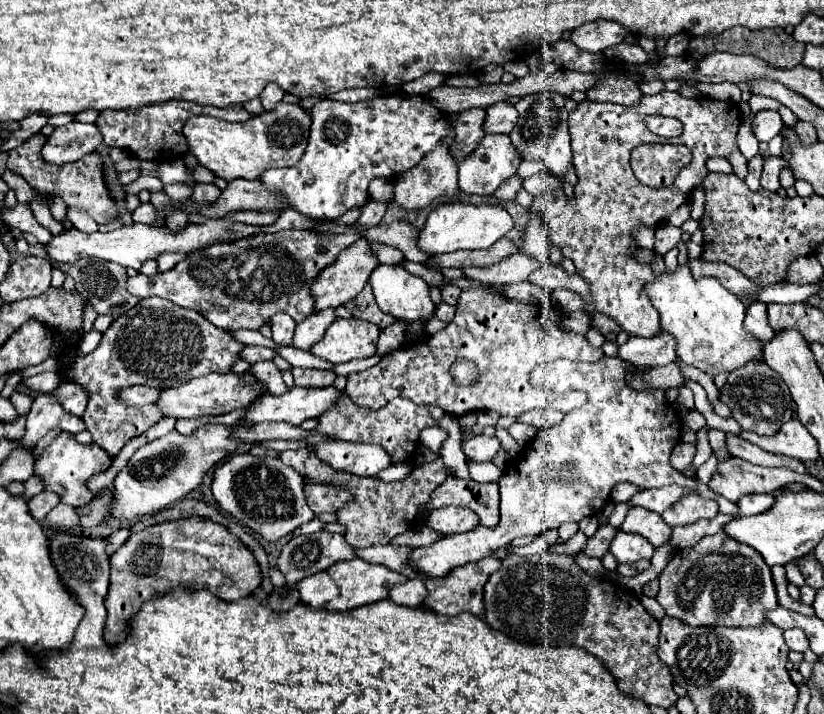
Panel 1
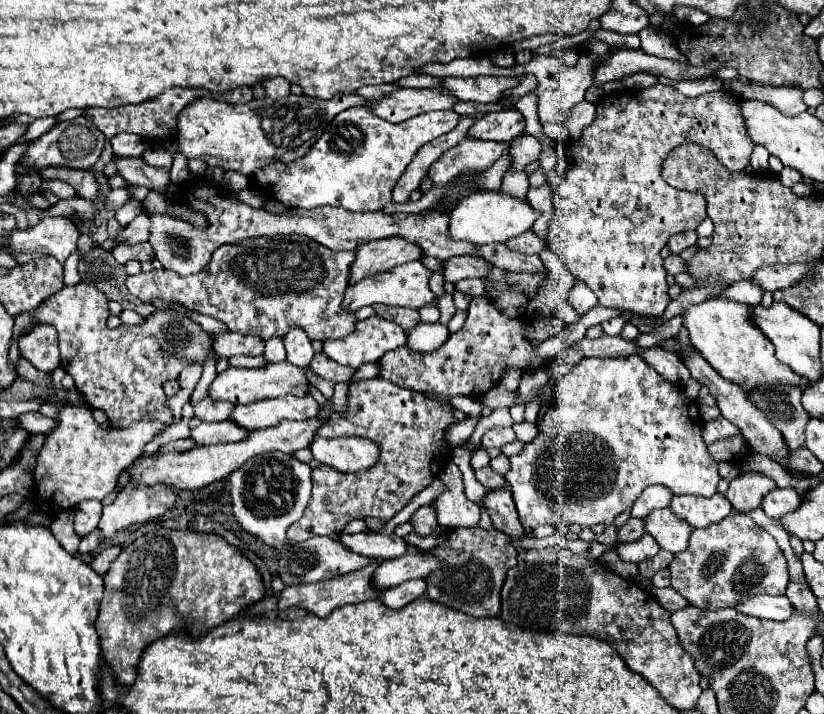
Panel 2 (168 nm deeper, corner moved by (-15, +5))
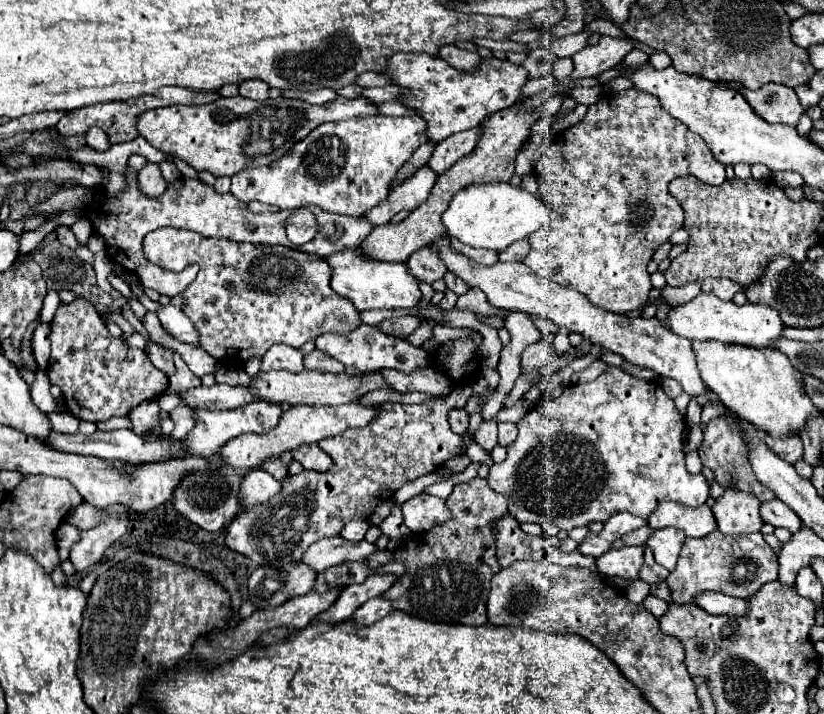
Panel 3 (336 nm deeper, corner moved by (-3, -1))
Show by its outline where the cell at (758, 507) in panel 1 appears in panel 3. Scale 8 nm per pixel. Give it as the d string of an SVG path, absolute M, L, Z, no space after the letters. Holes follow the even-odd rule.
M778 499L768 501L768 503L762 503L760 513L762 513L764 523L770 523L774 527L786 527L792 533L802 527L800 517L786 503L780 503Z

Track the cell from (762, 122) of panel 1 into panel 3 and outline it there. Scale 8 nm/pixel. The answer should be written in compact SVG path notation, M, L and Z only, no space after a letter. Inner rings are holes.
M768 83L762 85L760 89L738 89L742 97L752 105L754 113L758 117L764 117L768 123L782 123L782 125L792 125L796 127L800 121L800 115L804 113L804 107L800 105L796 93L792 87L780 85L780 83Z

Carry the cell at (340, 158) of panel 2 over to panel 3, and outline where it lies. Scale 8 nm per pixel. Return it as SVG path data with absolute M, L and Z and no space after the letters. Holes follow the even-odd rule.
M376 115L376 117L358 117L356 121L322 123L316 129L312 129L312 133L308 133L302 141L298 141L284 157L280 157L280 161L236 173L232 177L230 191L244 203L260 201L276 205L280 209L298 209L298 207L316 205L330 213L360 217L362 213L376 207L388 197L388 187L396 171L404 165L406 159L410 159L410 155L424 141L426 141L426 123L418 115L406 115L406 117Z

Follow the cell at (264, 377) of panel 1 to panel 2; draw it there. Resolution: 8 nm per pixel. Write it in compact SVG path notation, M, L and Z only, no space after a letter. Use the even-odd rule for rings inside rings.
M260 355L260 357L232 357L230 365L238 365L238 367L262 367L262 365L268 365L268 363Z

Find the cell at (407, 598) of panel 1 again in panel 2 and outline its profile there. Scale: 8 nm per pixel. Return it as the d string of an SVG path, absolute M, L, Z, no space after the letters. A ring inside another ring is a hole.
M412 579L412 581L406 581L402 585L396 585L392 589L386 589L380 599L382 599L382 603L386 603L392 609L400 609L400 607L412 603L414 599L422 597L424 591L426 591L426 581L424 579Z

